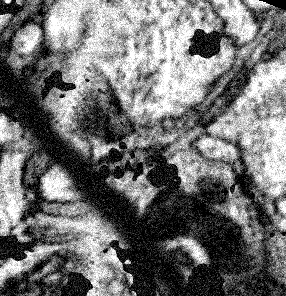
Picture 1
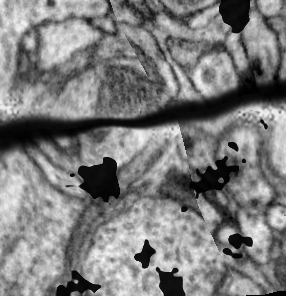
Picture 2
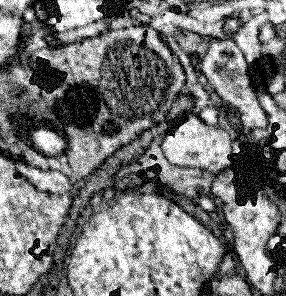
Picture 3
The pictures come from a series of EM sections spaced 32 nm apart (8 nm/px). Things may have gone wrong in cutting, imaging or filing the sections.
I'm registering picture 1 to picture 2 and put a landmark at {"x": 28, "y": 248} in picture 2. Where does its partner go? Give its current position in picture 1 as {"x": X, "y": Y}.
{"x": 285, "y": 97}

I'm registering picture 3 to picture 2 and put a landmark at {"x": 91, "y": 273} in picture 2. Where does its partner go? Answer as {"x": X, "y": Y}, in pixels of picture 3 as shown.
{"x": 79, "y": 273}

